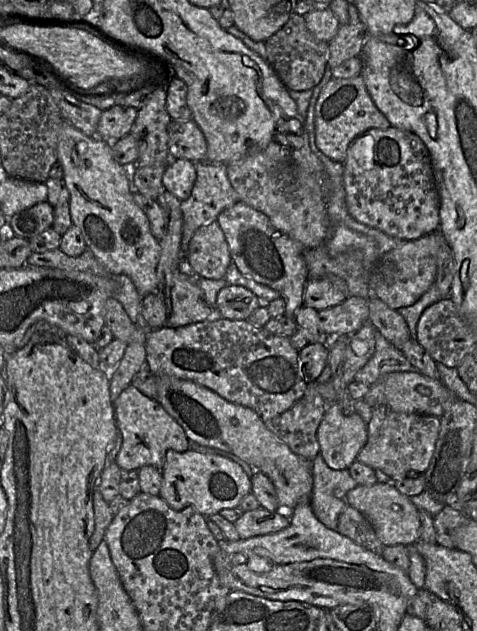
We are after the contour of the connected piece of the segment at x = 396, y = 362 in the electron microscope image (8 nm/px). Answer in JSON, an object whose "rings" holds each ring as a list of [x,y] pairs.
{"rings":[[[378,330],[375,332],[375,352],[355,374],[354,381],[371,385],[384,374],[417,372],[401,350],[393,346]]]}

